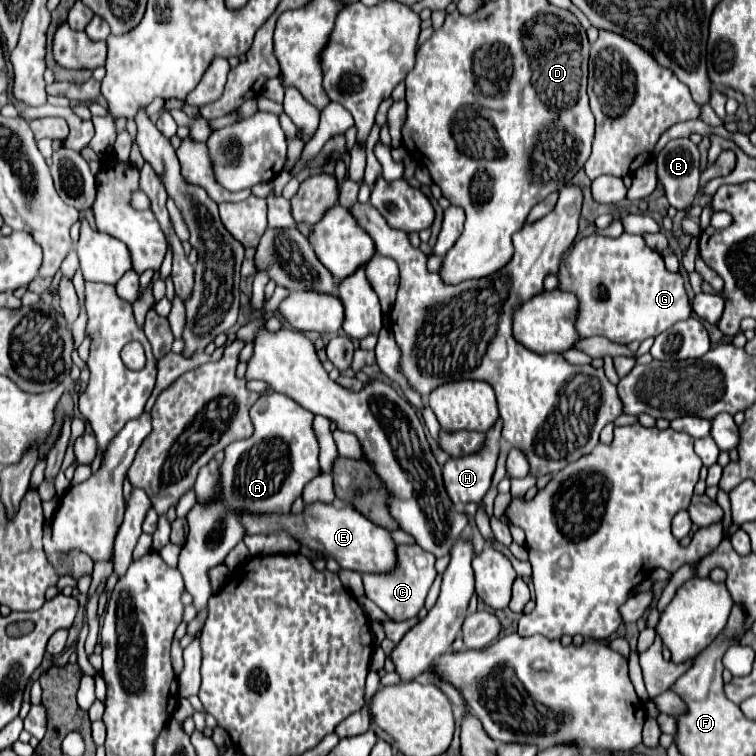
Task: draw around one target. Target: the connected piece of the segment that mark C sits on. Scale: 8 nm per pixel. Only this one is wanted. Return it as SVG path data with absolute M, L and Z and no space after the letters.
M396 544L396 564L390 572L362 572L362 584L366 596L390 618L390 620L408 620L418 616L420 608L424 608L424 600L428 590L436 578L434 570L436 558L422 550L418 544Z

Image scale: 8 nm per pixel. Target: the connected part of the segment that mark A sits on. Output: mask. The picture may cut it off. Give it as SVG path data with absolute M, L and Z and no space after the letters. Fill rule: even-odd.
M272 392L264 394L250 408L254 432L250 438L232 442L224 452L222 498L216 504L194 506L188 512L190 532L178 556L178 570L184 578L186 590L192 594L196 614L200 614L208 598L214 594L208 570L222 564L226 554L242 540L244 528L238 522L240 512L280 512L286 514L292 502L302 494L304 486L320 474L318 440L312 430L314 414L298 406L292 398Z

